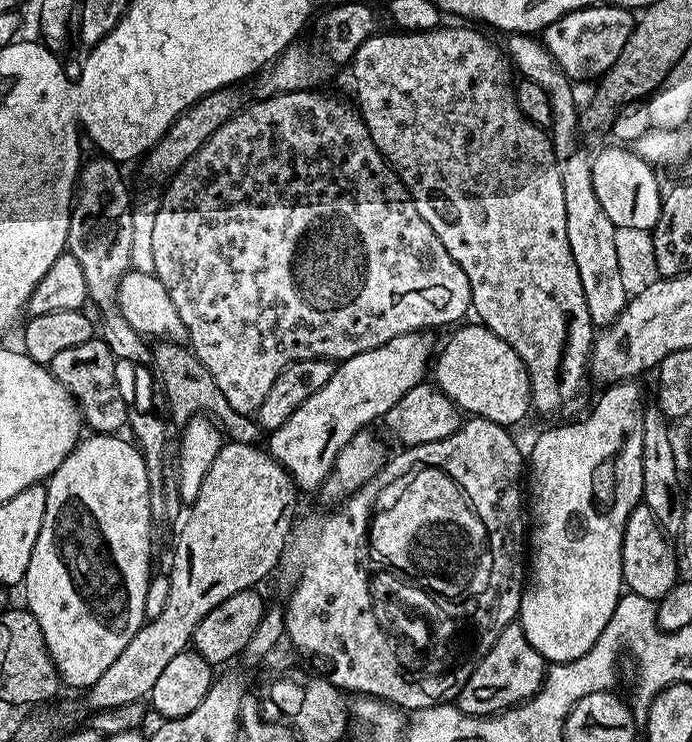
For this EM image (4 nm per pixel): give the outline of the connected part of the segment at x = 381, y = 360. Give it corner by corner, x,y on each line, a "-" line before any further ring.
407,332
398,338
390,338
390,342
374,350
366,350
362,354
354,354
354,358
339,361
330,382
326,382
326,386
322,386
318,394
310,394
310,398
306,398
306,402
302,402
302,406
298,406
298,410
294,410
294,414
290,414
286,422
282,422
282,426
278,426
278,430
270,433
267,437
266,451
292,475
292,481
295,482
297,489
319,489
330,474
346,442
350,442
354,434
372,426
375,420
377,423
388,413
390,406
394,406
394,402
398,402
398,398
406,394
406,390
410,390
425,379
424,371
427,368
429,371
430,361
434,356
434,344
432,348
432,340
428,336
431,335
424,332

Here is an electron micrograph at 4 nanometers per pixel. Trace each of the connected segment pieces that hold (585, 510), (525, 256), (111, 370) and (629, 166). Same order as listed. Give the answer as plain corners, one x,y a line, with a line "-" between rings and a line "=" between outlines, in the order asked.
625,382
614,384
603,389
604,392
596,400
592,413
585,420
577,424
564,424
561,428
552,428
544,432
536,440
536,445
530,452
530,484
532,480
532,492
530,488
530,586
525,587
520,596
520,611
518,623
522,630
526,630
526,642
542,654
542,658
549,665
574,662
574,658
582,658
594,642
606,630
606,622
610,622
610,614
614,614
614,606
618,606
620,597
625,591
626,585
622,574
622,538
626,534
626,522
630,514
642,503
642,430
644,429
644,410
646,401
640,393
639,383
=
441,26
435,32
369,36
366,42
362,42
362,46
358,46
350,65
352,80
356,83
355,103
364,118
364,125
370,130
370,138
411,194
414,206
418,206
418,214
422,214
430,230
438,234
450,258
454,258
454,262
462,266
462,274
466,274
470,282
471,311
474,316
476,312
475,319
494,334
498,334
498,338
502,338
502,342
509,344
514,354
522,358
530,378
532,408
540,412
560,412
583,390
584,383
589,383
588,360
592,356
594,339
594,325
590,310
586,306
582,278
578,278
578,266
574,262
574,254
570,254
570,242
566,234
566,198
562,198
562,174
552,149
551,135
541,125
529,120
516,100
516,88
511,84
513,73
505,53
501,49
499,52
482,33
475,32
472,29
475,27
464,27
468,28
=
93,338
90,342
82,342
82,346
70,346
70,350
61,350
52,360
50,371
62,386
72,395
79,408
85,425
88,424
93,433
116,434
129,423
130,404
120,393
116,385
116,367
118,361
111,350
100,338
=
601,147
592,161
594,194
598,194
598,202
606,218
610,218
610,222
614,222
616,228
629,227
651,233
660,217
662,199
662,187
660,188
655,174
652,173
655,172
653,165
645,162
635,151
627,147
608,147

